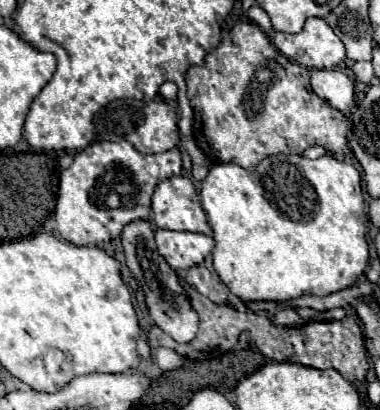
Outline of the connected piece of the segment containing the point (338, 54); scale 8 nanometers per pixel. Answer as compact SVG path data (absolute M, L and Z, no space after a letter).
M307 18L299 34L273 34L275 46L305 68L335 68L345 60L345 46L323 18Z

